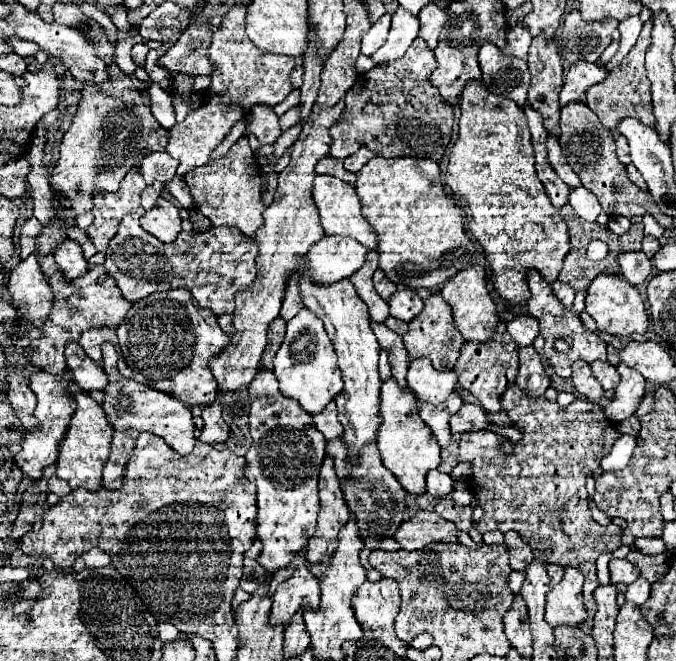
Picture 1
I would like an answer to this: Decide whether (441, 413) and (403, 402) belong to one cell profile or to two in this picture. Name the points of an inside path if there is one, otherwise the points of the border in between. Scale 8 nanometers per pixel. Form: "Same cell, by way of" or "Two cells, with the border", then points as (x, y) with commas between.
Two cells, with the border (417, 402), (417, 410), (421, 420), (431, 429), (438, 445), (442, 449)

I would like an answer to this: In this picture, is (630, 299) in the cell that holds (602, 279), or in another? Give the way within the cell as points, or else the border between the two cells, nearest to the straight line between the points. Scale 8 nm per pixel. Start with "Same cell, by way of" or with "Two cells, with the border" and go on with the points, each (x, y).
Same cell, by way of (631, 293)

